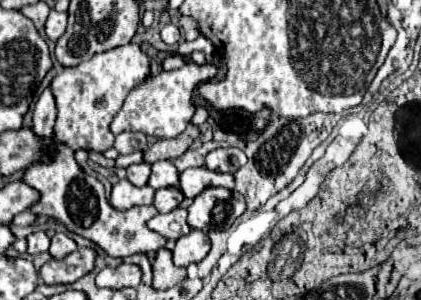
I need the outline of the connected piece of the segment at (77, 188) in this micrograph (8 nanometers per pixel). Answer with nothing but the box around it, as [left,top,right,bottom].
[22,143,166,259]

